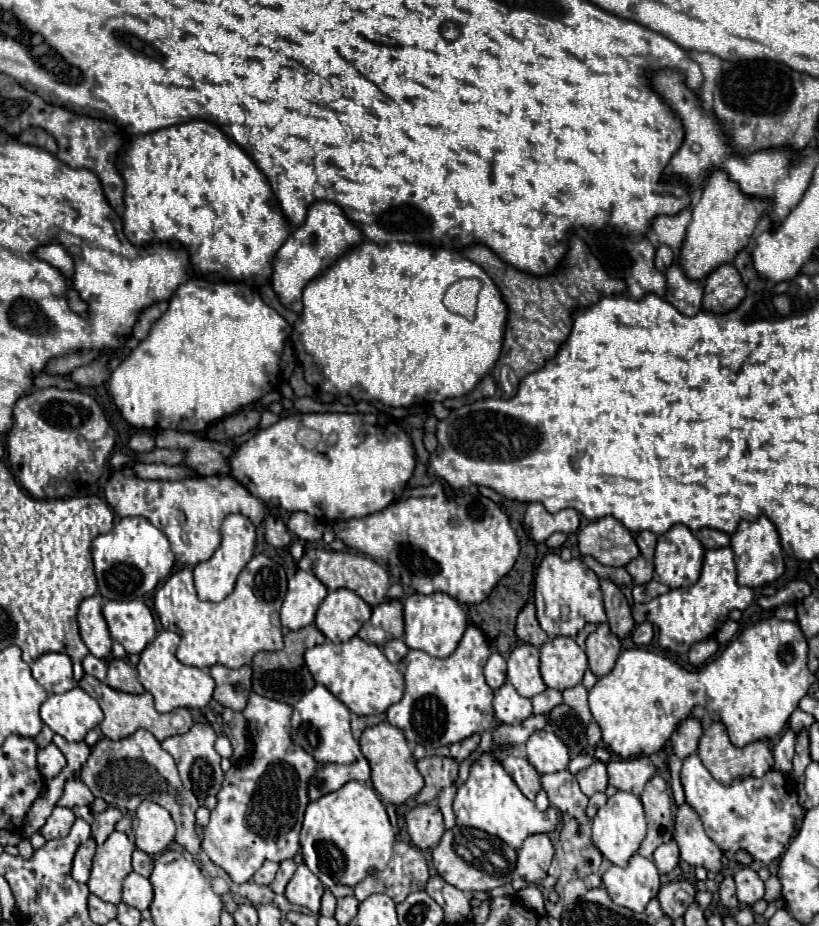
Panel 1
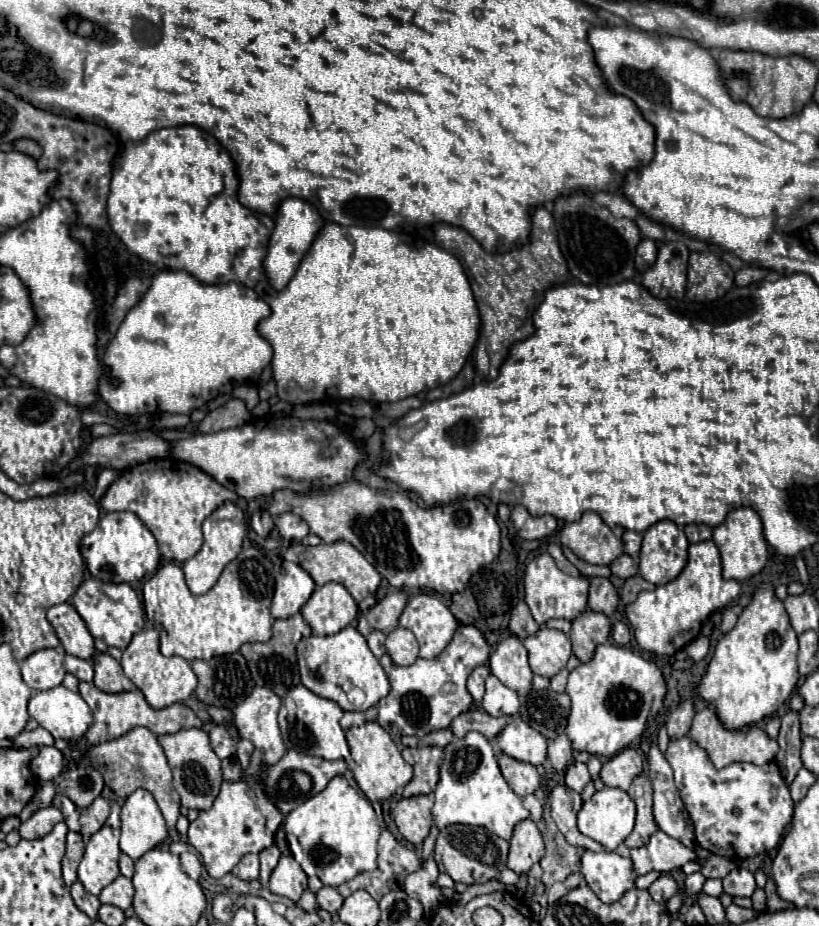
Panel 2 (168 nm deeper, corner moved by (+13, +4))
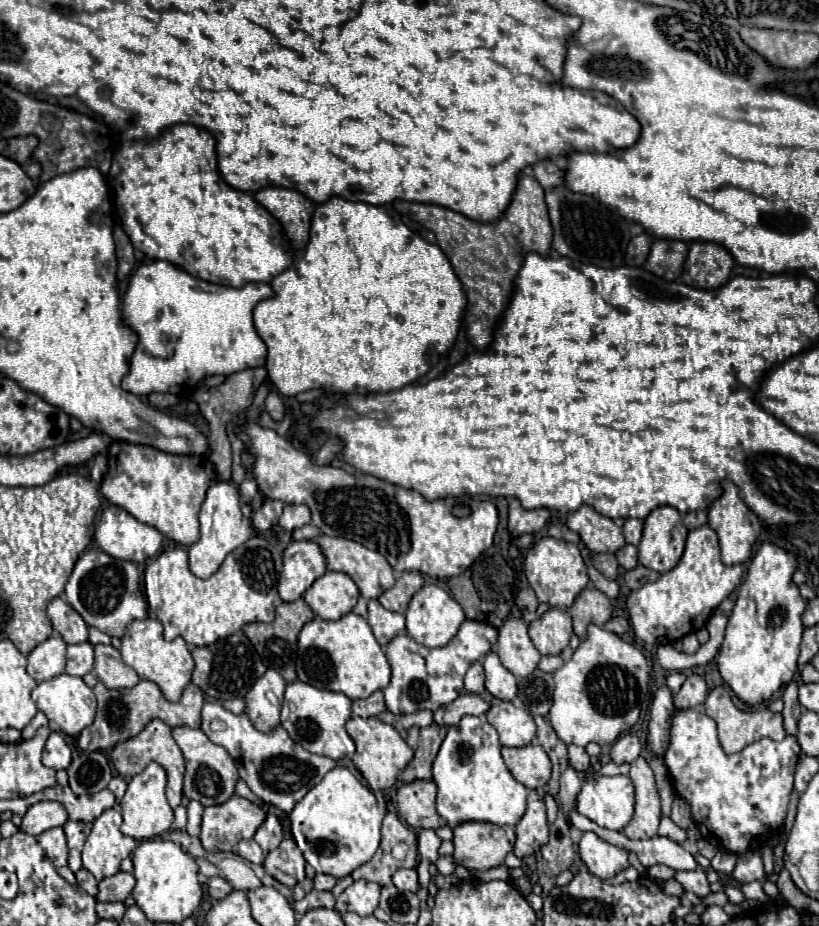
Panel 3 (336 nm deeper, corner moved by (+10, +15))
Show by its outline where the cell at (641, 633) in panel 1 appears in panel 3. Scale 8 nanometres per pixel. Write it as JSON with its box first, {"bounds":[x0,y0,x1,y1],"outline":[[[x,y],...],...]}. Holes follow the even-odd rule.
{"bounds":[604,617,628,635],"outline":[[[612,617],[606,625],[604,625],[604,629],[606,631],[612,631],[612,633],[616,633],[616,635],[624,635],[626,631],[628,631],[628,619],[626,617]]]}

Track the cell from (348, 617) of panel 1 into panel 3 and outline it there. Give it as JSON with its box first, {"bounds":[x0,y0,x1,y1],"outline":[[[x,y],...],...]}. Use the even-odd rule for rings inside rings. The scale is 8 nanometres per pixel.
{"bounds":[304,571,358,621],"outline":[[[328,571],[310,585],[308,593],[304,593],[304,601],[320,619],[336,621],[356,605],[358,587],[346,573]]]}

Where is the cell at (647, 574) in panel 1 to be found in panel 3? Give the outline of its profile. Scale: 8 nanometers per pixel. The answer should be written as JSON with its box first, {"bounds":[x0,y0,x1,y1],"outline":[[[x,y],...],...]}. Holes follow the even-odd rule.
{"bounds":[616,545,638,571],"outline":[[[624,545],[624,549],[616,551],[616,561],[626,571],[634,569],[638,565],[638,549],[634,545]]]}

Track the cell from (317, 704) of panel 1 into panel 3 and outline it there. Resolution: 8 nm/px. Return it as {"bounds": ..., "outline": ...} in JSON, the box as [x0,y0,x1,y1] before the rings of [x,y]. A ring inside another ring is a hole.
{"bounds":[282,681,354,761],"outline":[[[294,681],[288,683],[284,703],[282,703],[282,727],[288,735],[302,745],[306,751],[330,757],[340,761],[346,755],[354,753],[354,741],[346,733],[346,721],[352,715],[352,701],[344,693],[316,689],[308,683]]]}

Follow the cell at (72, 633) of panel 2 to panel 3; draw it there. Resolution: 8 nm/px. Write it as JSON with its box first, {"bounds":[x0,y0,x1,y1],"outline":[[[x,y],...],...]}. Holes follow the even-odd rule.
{"bounds":[46,599,88,643],"outline":[[[52,599],[46,615],[66,643],[84,643],[88,639],[88,627],[84,619],[64,599]]]}

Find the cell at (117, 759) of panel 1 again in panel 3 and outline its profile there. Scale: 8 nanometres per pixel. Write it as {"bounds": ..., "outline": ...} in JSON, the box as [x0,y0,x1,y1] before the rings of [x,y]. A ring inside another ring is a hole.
{"bounds":[112,719,184,809],"outline":[[[160,719],[150,721],[138,737],[134,737],[132,741],[126,741],[126,743],[116,745],[114,751],[112,751],[112,763],[114,763],[114,767],[118,769],[120,775],[128,775],[128,777],[132,777],[132,775],[140,773],[140,771],[142,771],[150,761],[156,761],[156,763],[160,763],[160,765],[166,769],[166,773],[168,773],[166,797],[168,797],[168,803],[170,803],[172,809],[178,807],[178,805],[180,805],[180,799],[182,799],[184,755],[182,755],[180,747],[176,745],[174,737],[172,737],[172,729],[170,729],[164,721],[160,721]]]}

